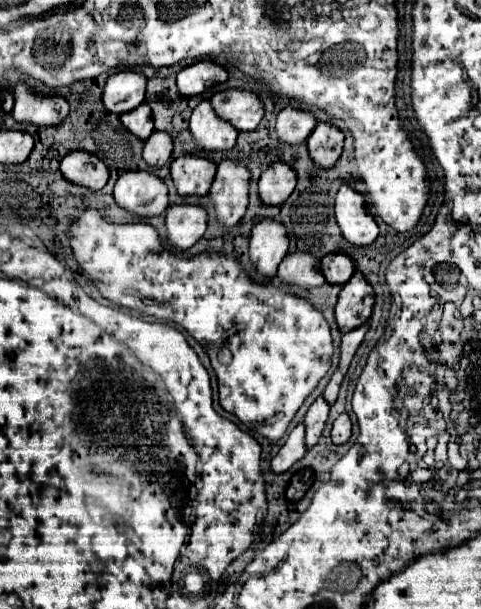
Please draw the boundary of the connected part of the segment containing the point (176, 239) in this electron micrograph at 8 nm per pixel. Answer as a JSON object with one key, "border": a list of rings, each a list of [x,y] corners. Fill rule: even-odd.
{"border":[[[173,205],[165,213],[167,241],[179,251],[191,249],[205,233],[207,213],[197,205]]]}

